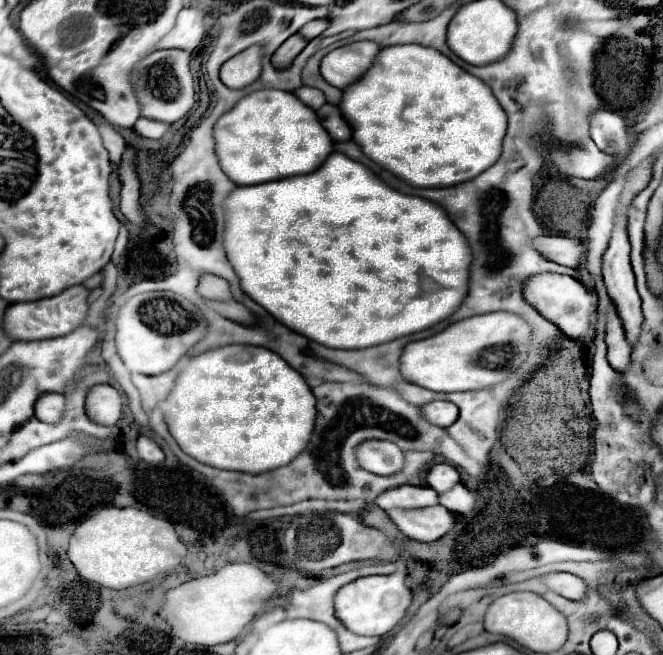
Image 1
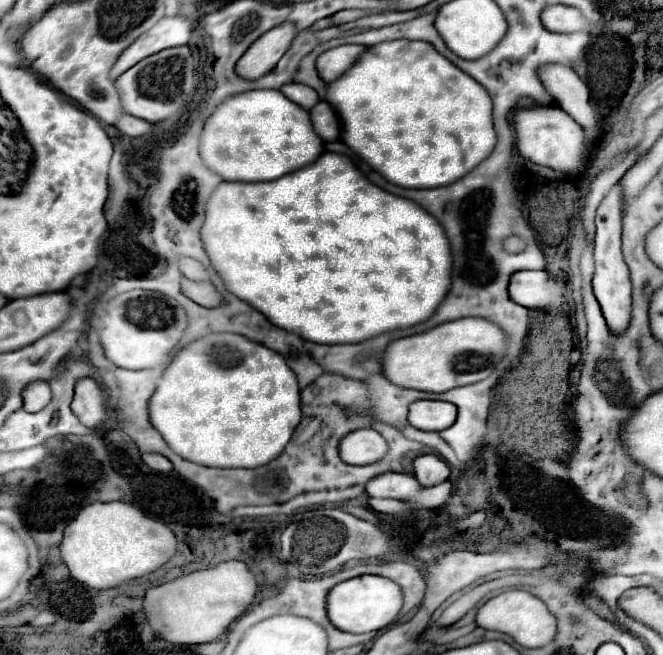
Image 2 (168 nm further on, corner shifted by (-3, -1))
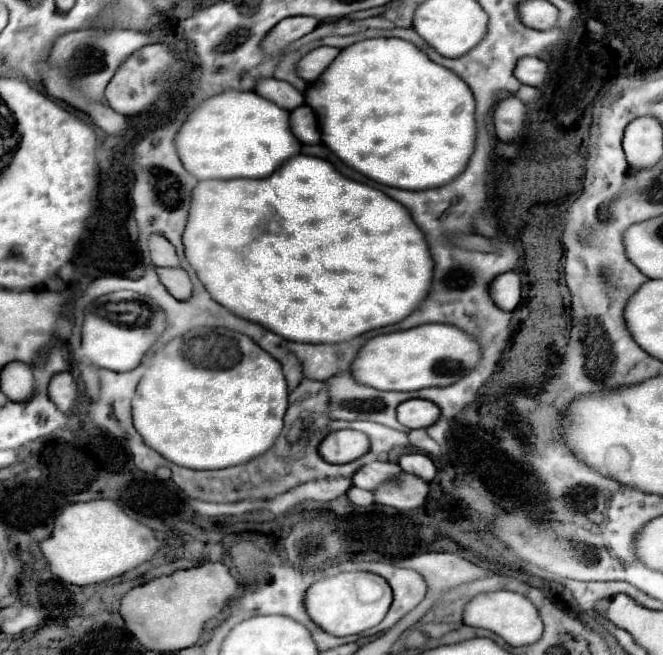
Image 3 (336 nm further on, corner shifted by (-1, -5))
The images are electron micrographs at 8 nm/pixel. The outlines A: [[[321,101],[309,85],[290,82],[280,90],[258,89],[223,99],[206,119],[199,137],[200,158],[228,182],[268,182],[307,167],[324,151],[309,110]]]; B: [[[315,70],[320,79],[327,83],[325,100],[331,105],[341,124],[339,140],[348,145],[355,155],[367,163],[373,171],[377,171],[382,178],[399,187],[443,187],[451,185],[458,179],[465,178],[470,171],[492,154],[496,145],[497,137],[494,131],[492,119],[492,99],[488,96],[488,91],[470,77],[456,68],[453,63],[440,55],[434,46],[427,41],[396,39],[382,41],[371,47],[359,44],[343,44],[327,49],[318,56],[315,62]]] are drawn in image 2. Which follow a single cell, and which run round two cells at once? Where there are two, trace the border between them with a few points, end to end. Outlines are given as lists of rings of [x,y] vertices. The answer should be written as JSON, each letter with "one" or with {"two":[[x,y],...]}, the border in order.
{"A":{"two":[[280,90],[288,98],[308,110]]},"B":{"two":[[367,48],[343,73],[327,83]]}}

